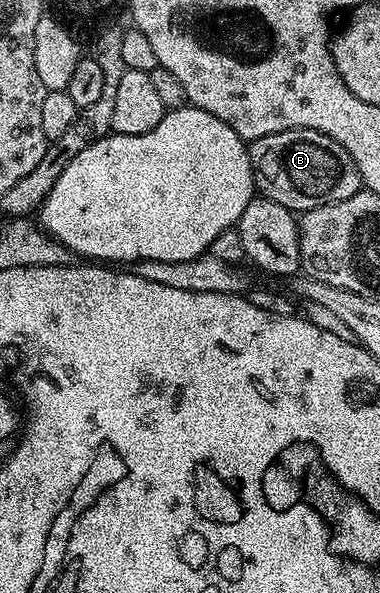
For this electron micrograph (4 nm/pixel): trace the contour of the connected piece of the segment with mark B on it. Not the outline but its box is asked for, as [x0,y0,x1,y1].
[249,129,362,211]

